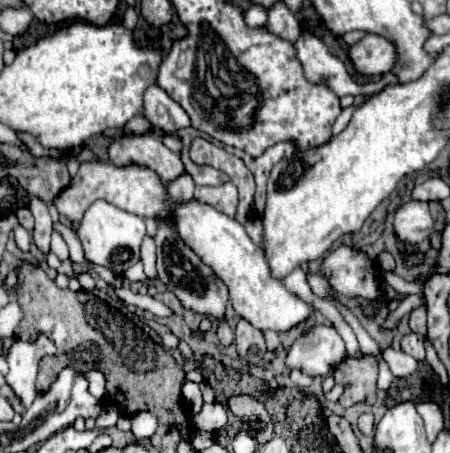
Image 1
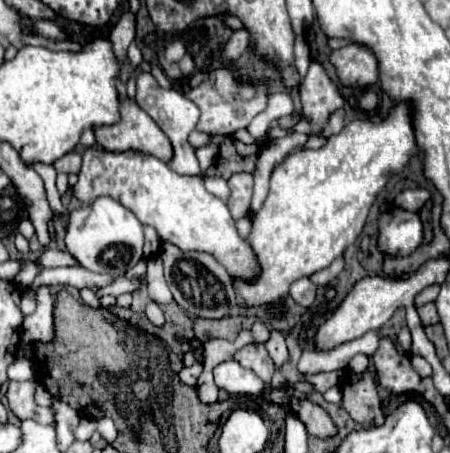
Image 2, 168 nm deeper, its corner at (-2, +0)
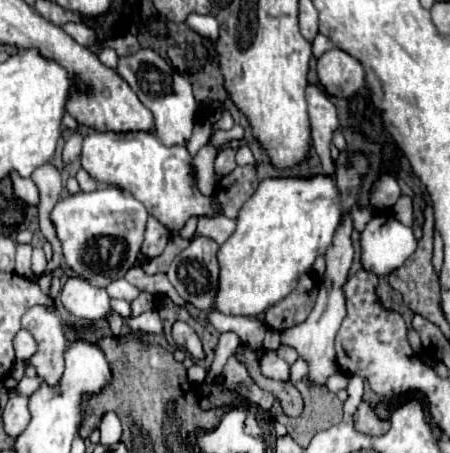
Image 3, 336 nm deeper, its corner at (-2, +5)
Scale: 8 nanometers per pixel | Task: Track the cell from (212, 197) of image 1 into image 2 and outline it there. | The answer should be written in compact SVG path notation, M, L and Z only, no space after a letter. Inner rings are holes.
M206 177L206 179L204 179L204 185L206 185L206 189L208 189L212 195L216 195L216 197L222 199L222 201L228 201L230 189L228 189L226 179L222 179L222 177Z

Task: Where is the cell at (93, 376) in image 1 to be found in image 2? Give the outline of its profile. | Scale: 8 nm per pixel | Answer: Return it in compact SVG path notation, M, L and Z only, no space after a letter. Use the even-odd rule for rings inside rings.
M34 381L8 383L6 399L10 403L10 411L20 419L34 419L38 423L54 423L54 415L48 407L40 407L34 401Z

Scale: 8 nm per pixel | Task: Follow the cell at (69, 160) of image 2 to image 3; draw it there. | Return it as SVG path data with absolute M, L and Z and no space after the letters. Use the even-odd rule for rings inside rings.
M80 168L80 170L78 170L76 180L78 180L78 184L80 184L80 188L82 188L84 192L92 192L92 190L96 190L96 188L100 186L98 182L94 182L94 180L88 176L88 172L86 172L84 168Z

